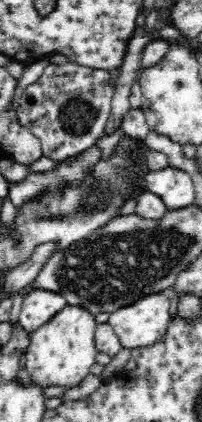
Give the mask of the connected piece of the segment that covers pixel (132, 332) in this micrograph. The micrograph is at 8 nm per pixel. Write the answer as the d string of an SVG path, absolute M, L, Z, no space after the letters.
M165 292L138 299L130 306L113 312L107 321L118 335L120 345L130 350L147 347L161 341L168 331L170 322L170 300Z

